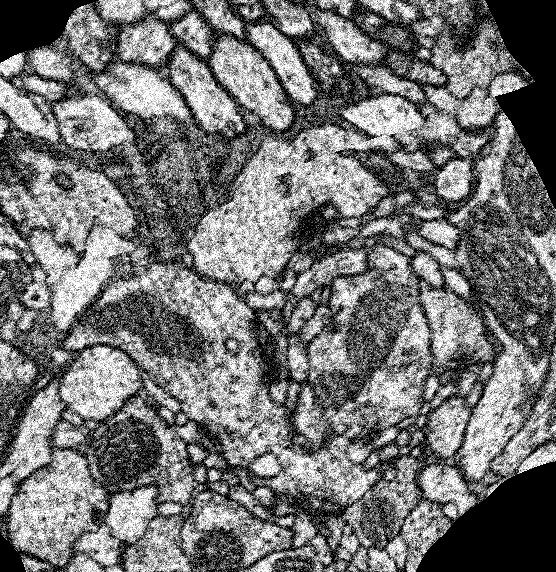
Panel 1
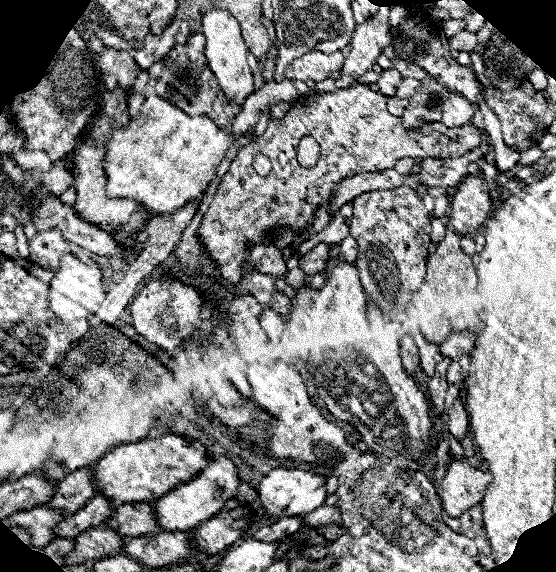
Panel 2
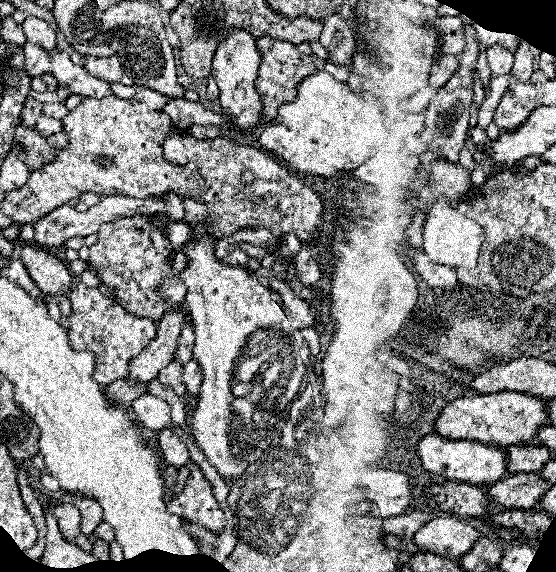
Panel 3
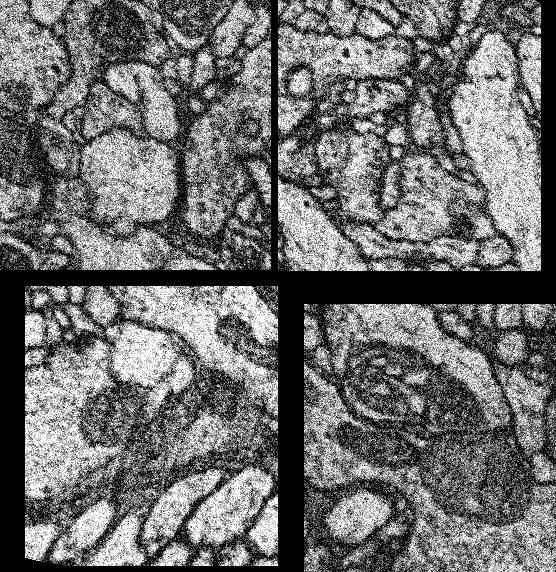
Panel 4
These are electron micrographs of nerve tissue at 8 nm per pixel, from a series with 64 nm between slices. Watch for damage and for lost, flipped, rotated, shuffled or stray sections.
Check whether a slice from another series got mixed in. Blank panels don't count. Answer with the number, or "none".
none

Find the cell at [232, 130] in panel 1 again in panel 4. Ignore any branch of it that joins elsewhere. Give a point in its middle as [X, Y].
[167, 514]

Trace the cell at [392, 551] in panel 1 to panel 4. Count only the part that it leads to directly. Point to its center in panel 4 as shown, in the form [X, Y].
[370, 23]

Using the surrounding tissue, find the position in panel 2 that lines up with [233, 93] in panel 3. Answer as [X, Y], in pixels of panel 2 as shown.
[239, 81]

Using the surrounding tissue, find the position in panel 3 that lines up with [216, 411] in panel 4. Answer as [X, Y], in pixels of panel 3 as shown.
[449, 332]

